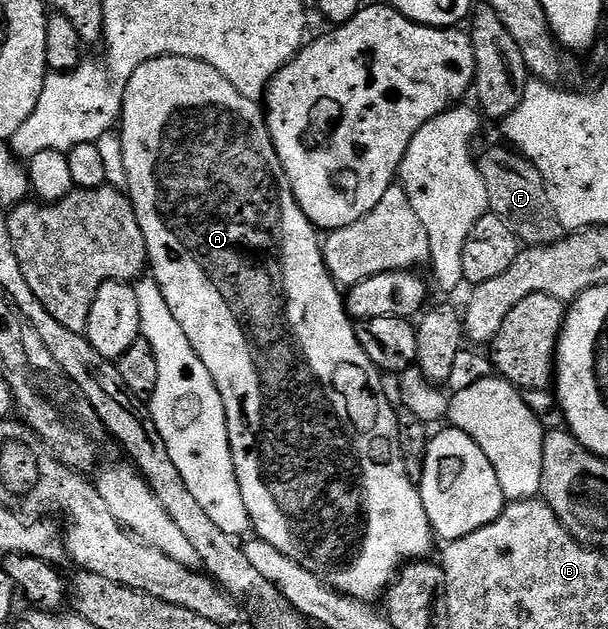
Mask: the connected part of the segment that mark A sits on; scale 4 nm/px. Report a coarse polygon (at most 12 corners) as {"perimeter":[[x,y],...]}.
{"perimeter":[[158,57],[125,189],[254,536],[382,598],[433,542],[260,102]]}

